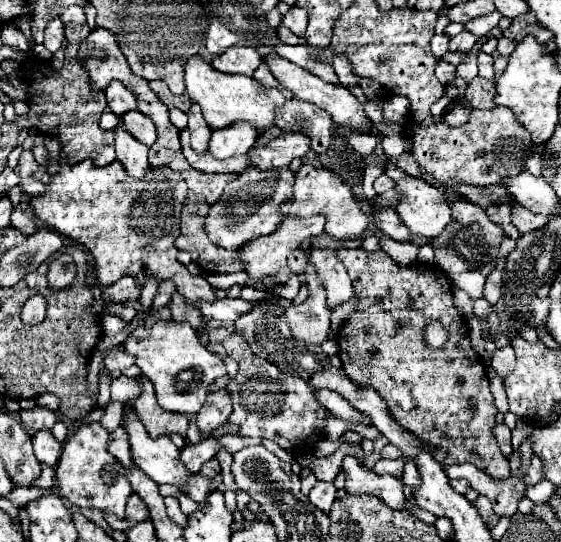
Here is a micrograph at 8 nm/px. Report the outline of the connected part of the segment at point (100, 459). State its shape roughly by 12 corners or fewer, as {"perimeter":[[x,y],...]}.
{"perimeter":[[109,432],[67,436],[57,492],[79,508],[125,518],[133,490],[107,452]]}

